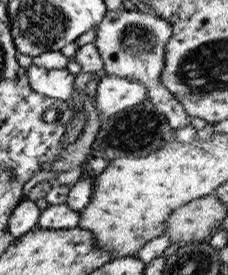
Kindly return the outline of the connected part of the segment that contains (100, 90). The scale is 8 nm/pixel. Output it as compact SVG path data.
M102 75L98 81L93 105L103 121L114 113L142 103L147 99L147 95L146 85L136 79Z

